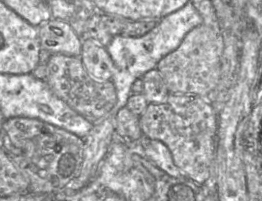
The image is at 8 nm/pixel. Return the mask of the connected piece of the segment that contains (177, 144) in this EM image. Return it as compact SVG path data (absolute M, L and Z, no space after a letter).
M169 94L163 103L149 103L139 116L139 122L144 136L161 141L168 147L184 177L200 185L208 179L218 129L218 112L210 101L192 94Z

